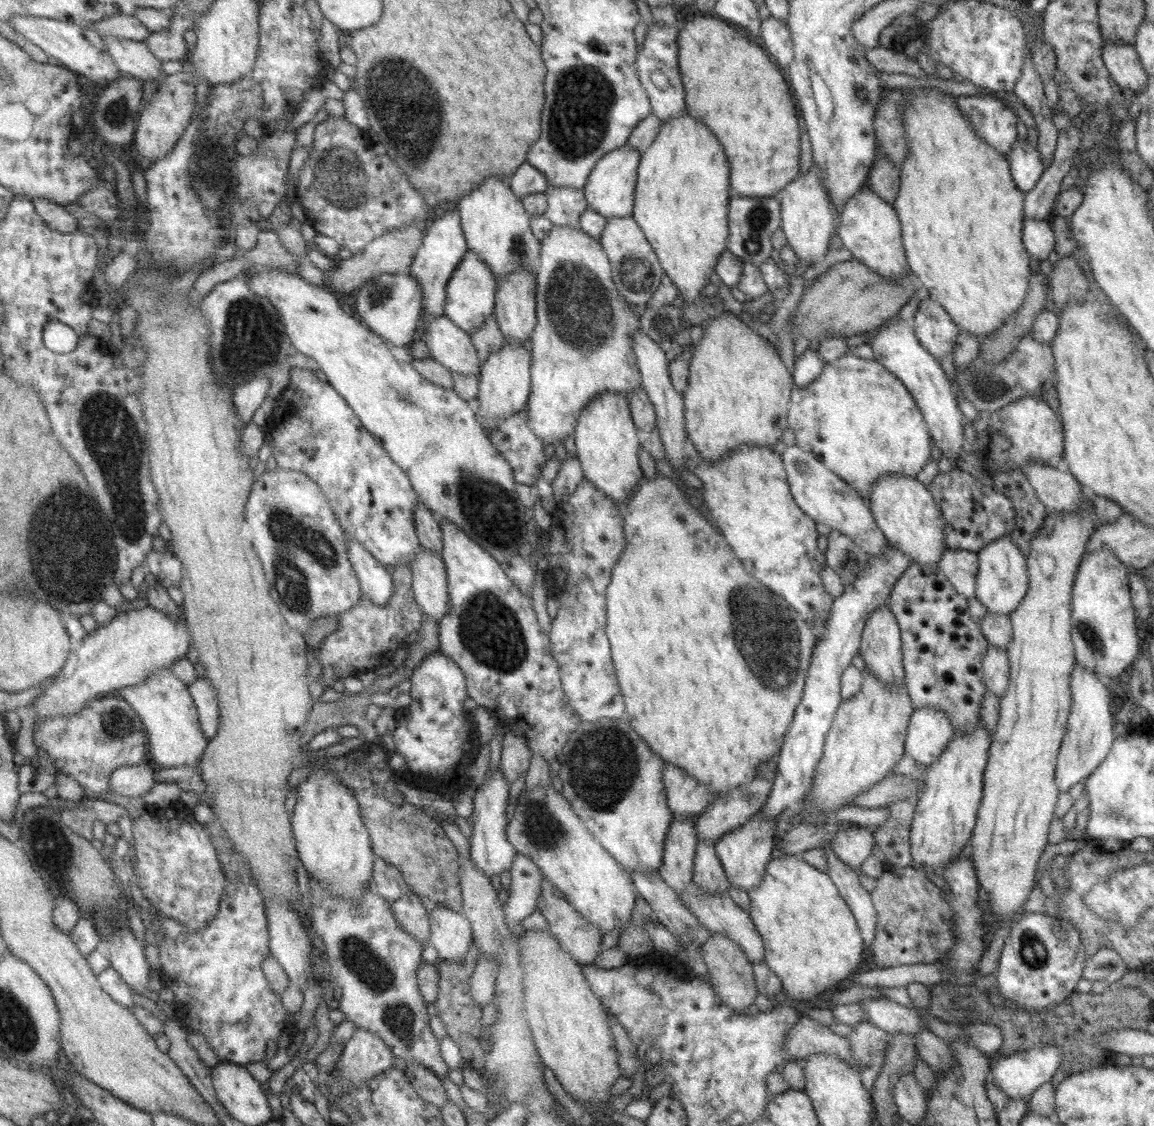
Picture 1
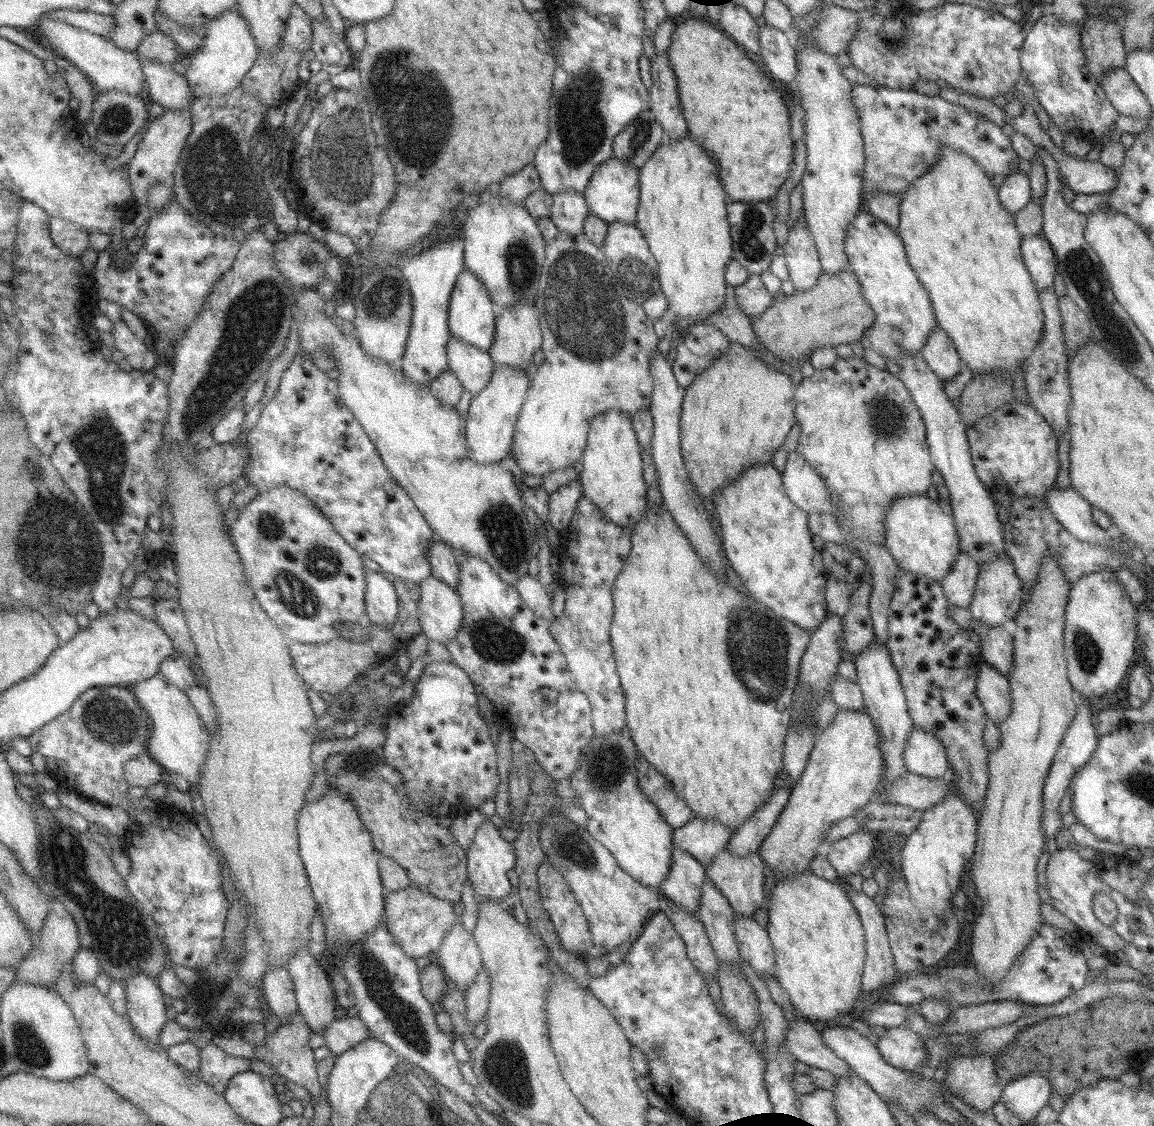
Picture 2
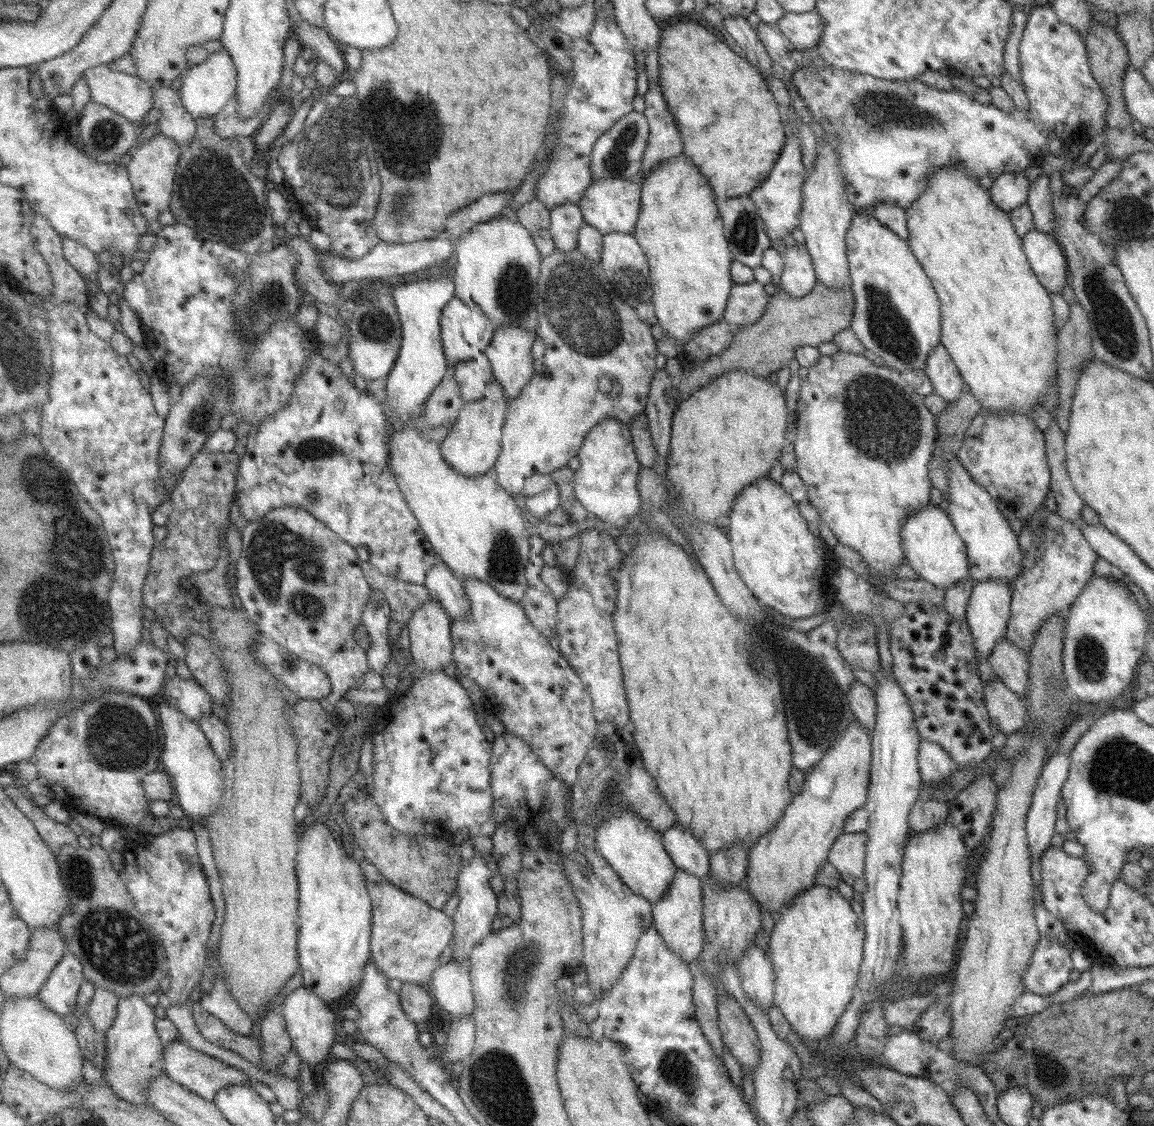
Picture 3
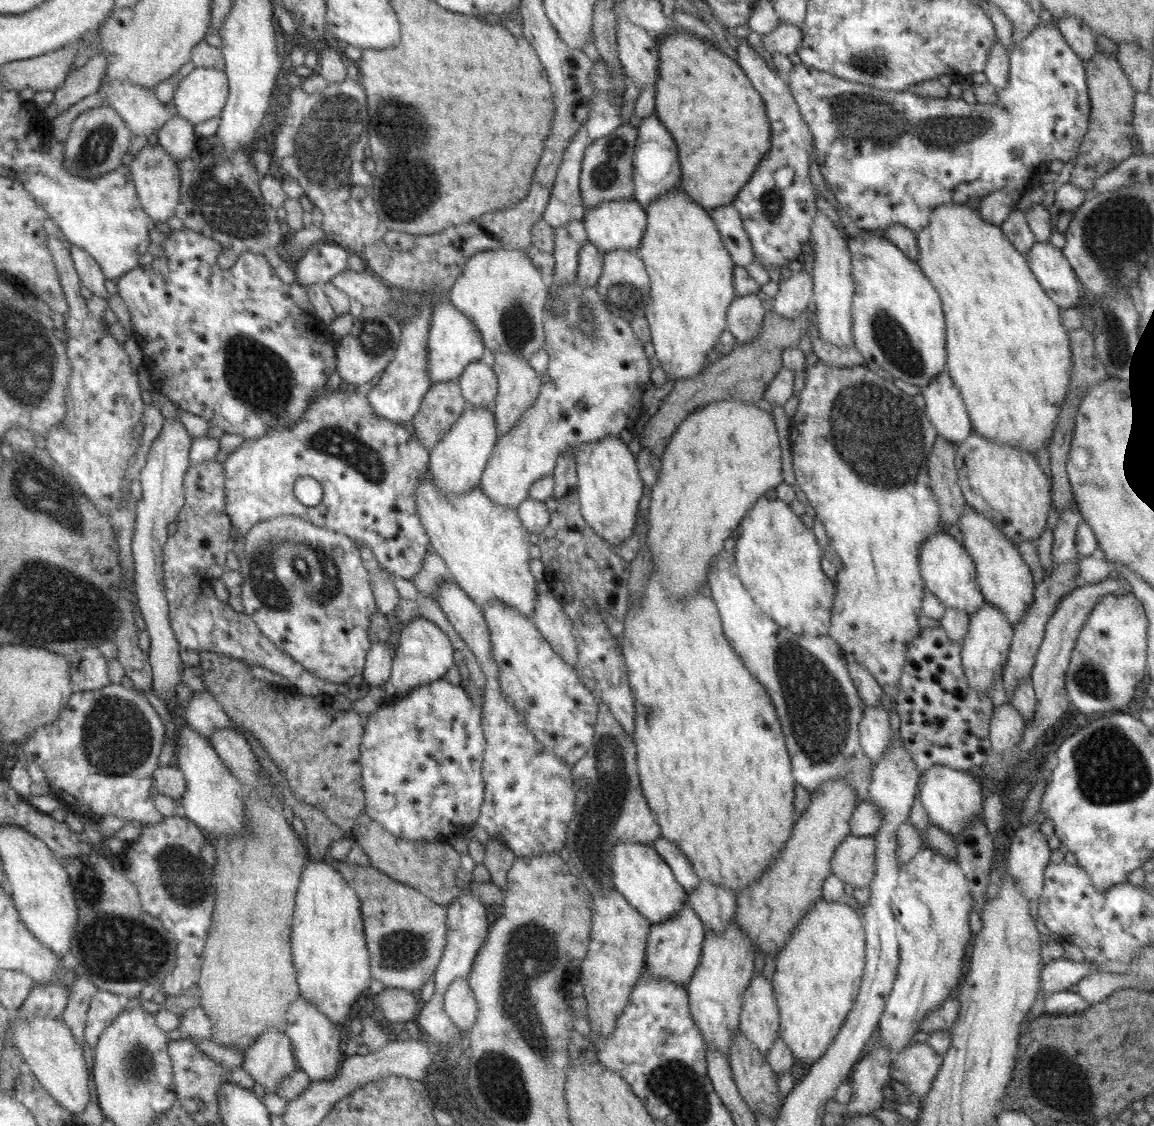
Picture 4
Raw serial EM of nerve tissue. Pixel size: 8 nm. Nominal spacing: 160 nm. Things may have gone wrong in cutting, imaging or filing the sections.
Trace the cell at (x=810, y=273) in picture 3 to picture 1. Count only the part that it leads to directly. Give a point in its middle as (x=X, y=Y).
(x=807, y=220)

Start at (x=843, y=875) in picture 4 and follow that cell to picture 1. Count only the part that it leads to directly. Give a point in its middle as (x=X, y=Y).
(x=852, y=846)

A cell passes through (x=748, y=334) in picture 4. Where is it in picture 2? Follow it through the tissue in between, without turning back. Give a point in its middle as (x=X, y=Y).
(x=753, y=298)

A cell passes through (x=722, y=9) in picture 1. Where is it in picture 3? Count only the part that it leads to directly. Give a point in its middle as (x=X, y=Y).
(x=746, y=39)

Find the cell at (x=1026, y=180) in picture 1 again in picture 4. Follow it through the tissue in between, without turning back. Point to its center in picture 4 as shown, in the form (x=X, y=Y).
(x=994, y=208)

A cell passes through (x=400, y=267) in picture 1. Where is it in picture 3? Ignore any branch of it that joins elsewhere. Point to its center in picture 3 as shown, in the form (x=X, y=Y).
(x=458, y=99)

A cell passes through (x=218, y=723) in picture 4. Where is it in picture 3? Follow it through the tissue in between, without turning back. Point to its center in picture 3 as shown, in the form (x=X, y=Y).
(x=184, y=693)

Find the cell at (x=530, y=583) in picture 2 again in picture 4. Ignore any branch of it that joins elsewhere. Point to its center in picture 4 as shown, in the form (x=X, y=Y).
(x=548, y=617)

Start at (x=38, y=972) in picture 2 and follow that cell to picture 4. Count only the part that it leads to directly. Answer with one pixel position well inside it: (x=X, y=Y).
(x=15, y=988)

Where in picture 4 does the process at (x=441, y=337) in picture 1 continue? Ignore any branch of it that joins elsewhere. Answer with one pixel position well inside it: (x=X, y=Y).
(x=478, y=383)

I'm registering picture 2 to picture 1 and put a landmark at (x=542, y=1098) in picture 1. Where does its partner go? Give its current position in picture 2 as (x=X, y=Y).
(x=550, y=1088)

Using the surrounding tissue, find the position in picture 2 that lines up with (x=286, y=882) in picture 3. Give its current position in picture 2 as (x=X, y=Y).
(x=293, y=875)

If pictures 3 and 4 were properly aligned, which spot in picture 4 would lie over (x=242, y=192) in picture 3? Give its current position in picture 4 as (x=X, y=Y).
(x=241, y=187)

